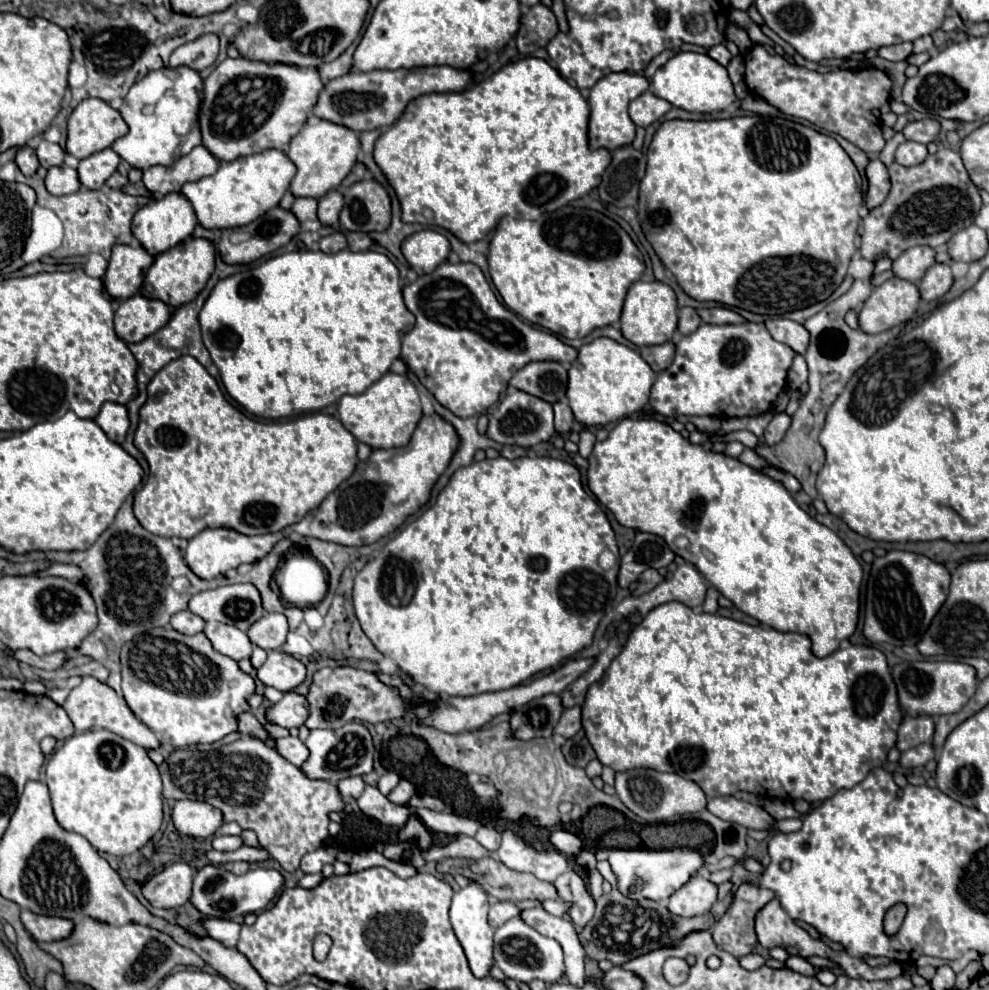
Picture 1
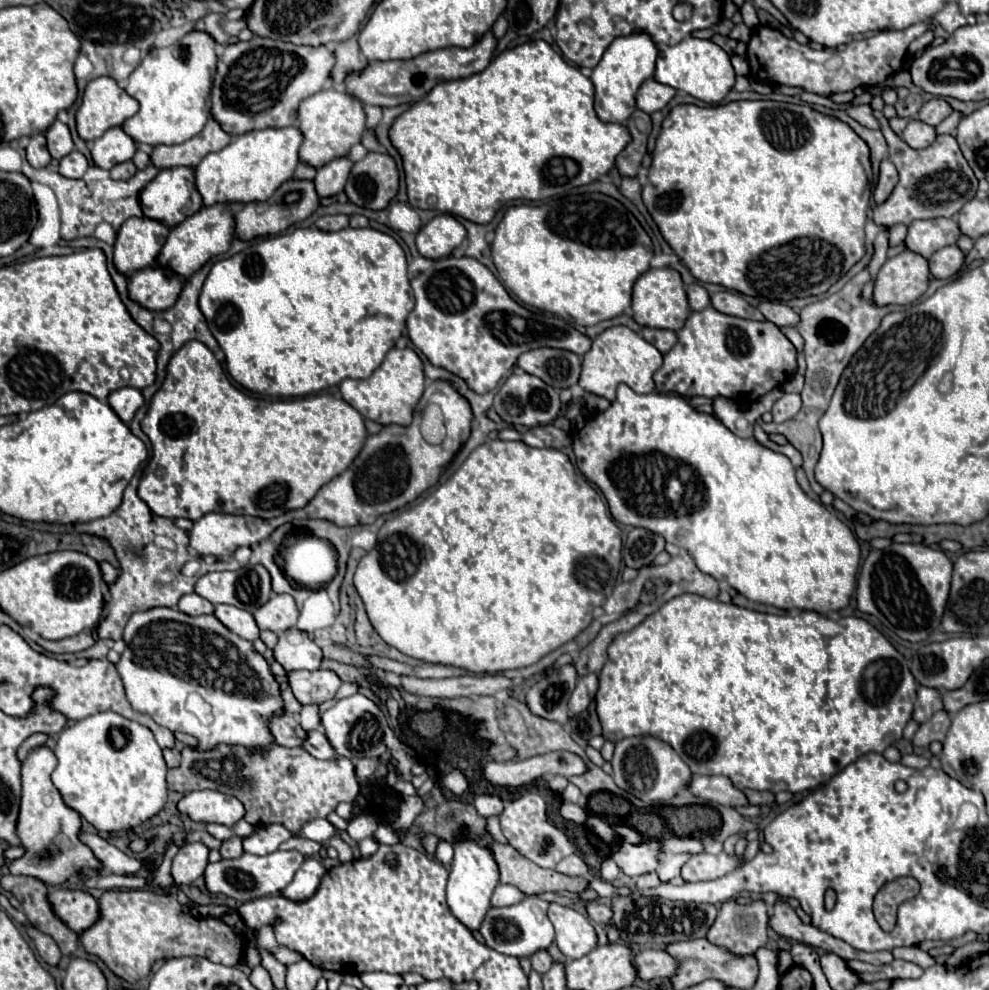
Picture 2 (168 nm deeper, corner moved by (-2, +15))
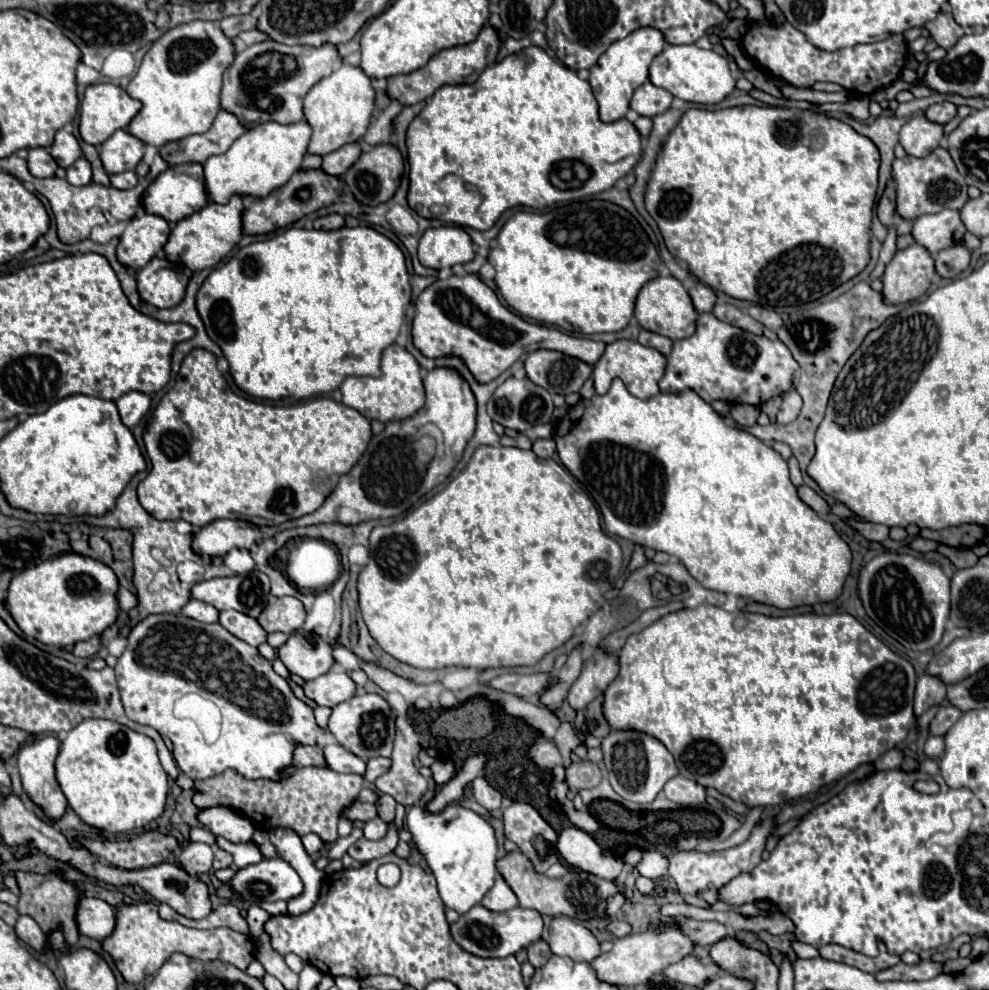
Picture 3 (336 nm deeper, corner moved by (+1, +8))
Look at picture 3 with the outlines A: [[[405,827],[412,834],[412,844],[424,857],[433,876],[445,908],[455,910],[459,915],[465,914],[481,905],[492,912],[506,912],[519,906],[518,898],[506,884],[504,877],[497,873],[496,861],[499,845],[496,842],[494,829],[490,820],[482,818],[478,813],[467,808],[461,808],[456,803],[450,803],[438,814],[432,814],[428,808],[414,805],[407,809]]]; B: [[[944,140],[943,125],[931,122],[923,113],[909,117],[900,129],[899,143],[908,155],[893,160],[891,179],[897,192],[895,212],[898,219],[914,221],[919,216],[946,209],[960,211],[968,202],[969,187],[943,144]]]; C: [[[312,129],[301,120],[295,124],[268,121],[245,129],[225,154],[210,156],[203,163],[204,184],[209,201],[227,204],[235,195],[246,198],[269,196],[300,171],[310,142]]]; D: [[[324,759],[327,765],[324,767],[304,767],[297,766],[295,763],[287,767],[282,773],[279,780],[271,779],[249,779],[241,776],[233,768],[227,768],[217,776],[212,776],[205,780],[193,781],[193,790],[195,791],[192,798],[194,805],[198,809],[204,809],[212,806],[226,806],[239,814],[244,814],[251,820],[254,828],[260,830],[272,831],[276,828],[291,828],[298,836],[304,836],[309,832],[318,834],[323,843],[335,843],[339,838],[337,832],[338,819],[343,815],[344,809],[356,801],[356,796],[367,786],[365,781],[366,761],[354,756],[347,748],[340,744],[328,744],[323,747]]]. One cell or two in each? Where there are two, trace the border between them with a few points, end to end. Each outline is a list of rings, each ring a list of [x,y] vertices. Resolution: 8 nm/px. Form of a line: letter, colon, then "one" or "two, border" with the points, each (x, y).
A: two, border (497, 873), (491, 887), (481, 899), (481, 904)
B: two, border (942, 144), (932, 149), (923, 157), (908, 155)
C: one
D: two, border (326, 766), (333, 771), (352, 772), (364, 777)

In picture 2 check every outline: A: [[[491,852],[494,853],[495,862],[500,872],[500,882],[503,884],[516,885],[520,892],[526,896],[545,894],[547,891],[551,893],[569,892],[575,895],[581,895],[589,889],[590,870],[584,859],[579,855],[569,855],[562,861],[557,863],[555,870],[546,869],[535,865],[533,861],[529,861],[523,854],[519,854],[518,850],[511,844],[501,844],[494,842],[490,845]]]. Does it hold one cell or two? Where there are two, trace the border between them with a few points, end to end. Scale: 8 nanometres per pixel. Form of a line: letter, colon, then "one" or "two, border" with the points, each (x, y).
A: two, border (553, 870), (571, 875), (588, 878)

